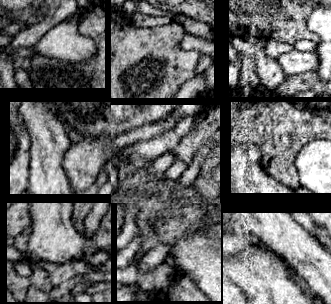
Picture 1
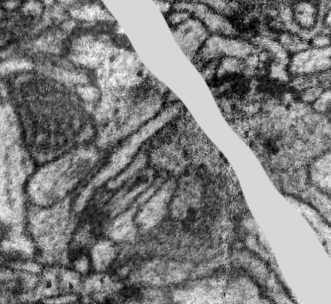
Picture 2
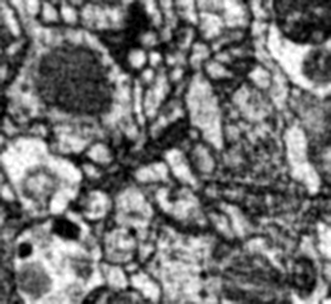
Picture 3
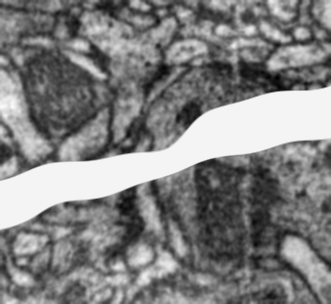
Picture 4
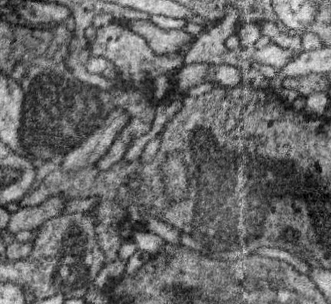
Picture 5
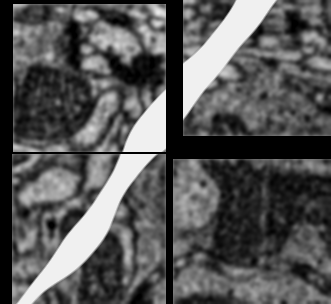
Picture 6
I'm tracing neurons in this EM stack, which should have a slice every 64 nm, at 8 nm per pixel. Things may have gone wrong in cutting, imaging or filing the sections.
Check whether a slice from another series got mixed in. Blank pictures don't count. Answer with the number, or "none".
3

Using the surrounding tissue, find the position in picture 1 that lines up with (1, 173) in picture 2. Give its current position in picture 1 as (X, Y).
(40, 146)

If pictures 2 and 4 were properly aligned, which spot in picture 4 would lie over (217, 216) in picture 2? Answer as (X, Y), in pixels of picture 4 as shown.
(231, 217)

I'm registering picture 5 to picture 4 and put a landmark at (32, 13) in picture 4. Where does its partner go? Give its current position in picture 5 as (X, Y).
(45, 33)

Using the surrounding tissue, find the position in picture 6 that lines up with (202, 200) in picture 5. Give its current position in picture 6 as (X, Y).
(227, 214)

